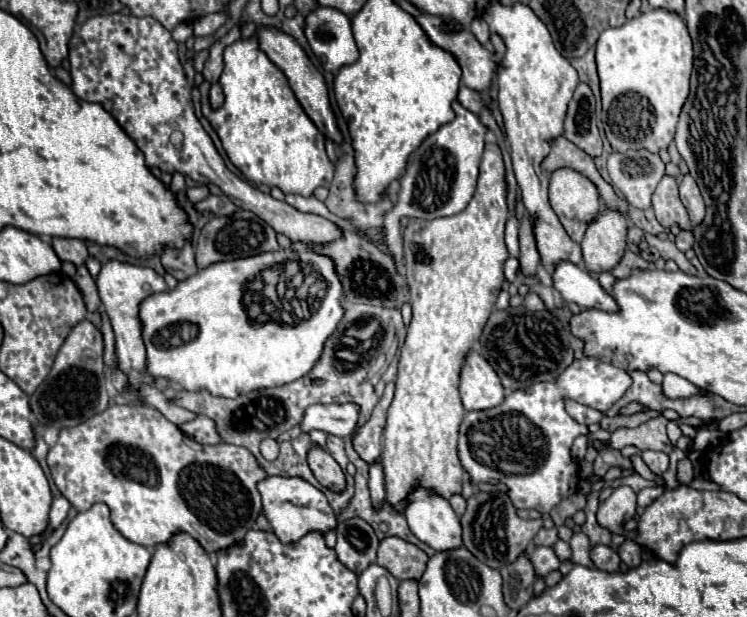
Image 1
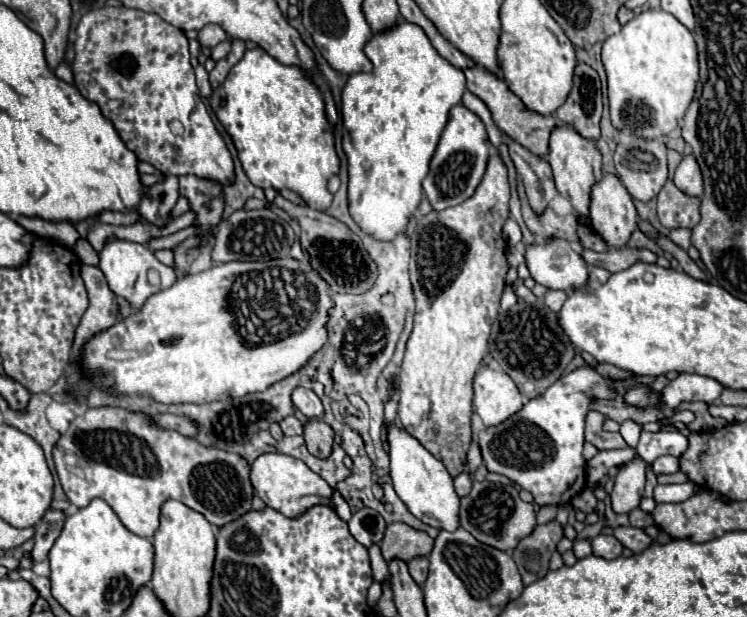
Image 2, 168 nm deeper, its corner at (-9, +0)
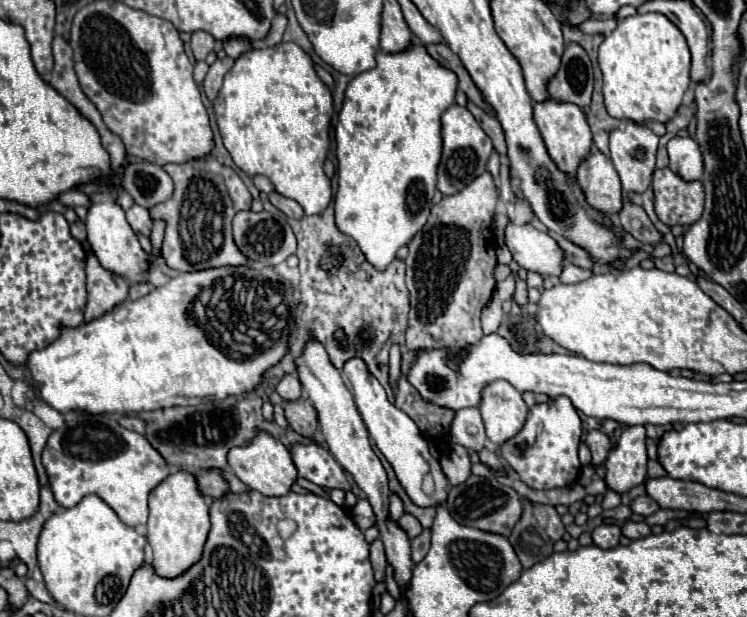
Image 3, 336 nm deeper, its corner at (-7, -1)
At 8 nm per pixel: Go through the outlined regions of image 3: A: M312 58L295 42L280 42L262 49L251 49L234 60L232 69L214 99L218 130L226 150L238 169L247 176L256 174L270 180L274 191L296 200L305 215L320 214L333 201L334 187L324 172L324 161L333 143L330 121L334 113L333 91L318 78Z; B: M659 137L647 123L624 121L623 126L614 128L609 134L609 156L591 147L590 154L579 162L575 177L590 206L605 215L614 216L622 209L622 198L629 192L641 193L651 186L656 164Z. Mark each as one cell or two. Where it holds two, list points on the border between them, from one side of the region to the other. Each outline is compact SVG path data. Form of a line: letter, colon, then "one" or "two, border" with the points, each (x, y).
A: one
B: two, border (610, 156), (617, 175), (624, 194)

